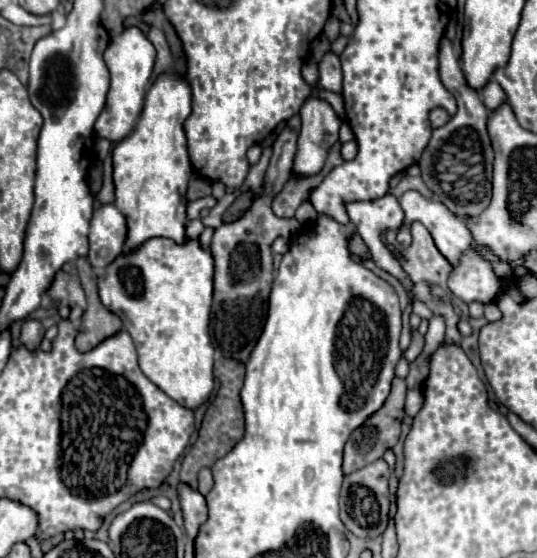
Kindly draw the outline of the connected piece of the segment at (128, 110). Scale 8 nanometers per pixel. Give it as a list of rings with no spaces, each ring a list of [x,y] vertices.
[[[126,27],[118,37],[112,39],[108,49],[104,51],[104,63],[110,71],[110,91],[106,97],[106,105],[94,125],[97,137],[108,141],[120,141],[132,131],[140,115],[140,109],[144,105],[146,85],[154,71],[154,59],[156,59],[156,49],[138,27]]]

